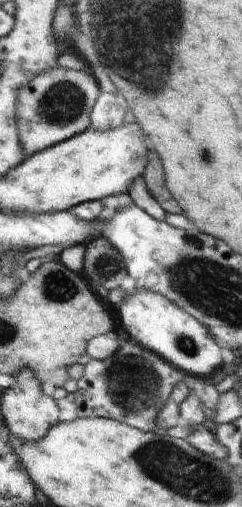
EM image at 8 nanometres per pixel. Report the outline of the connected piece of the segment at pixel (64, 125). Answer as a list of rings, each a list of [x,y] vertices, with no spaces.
[[[58,66],[33,76],[24,87],[17,111],[21,142],[27,157],[68,141],[91,127],[90,112],[100,96],[100,84],[89,70],[75,71]]]

